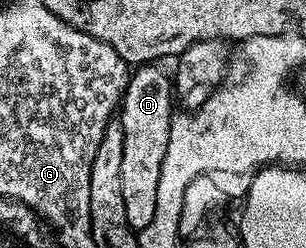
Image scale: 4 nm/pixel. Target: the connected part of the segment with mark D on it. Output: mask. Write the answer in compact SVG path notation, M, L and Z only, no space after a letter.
M158 64L139 65L131 73L120 103L120 121L124 132L120 189L124 191L124 213L128 215L128 224L135 232L148 228L152 215L156 213L156 187L160 185L160 168L164 168L164 152L168 152L170 122L176 113L171 75L167 71L165 74L160 67Z

